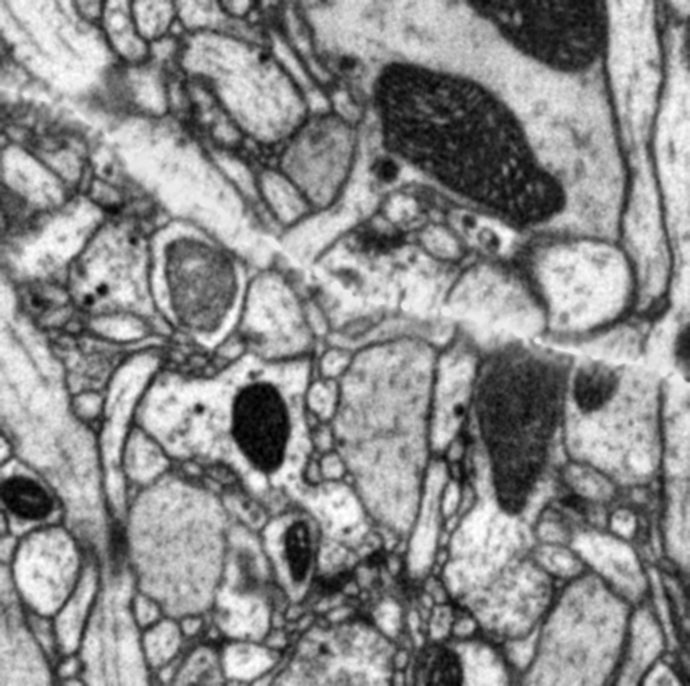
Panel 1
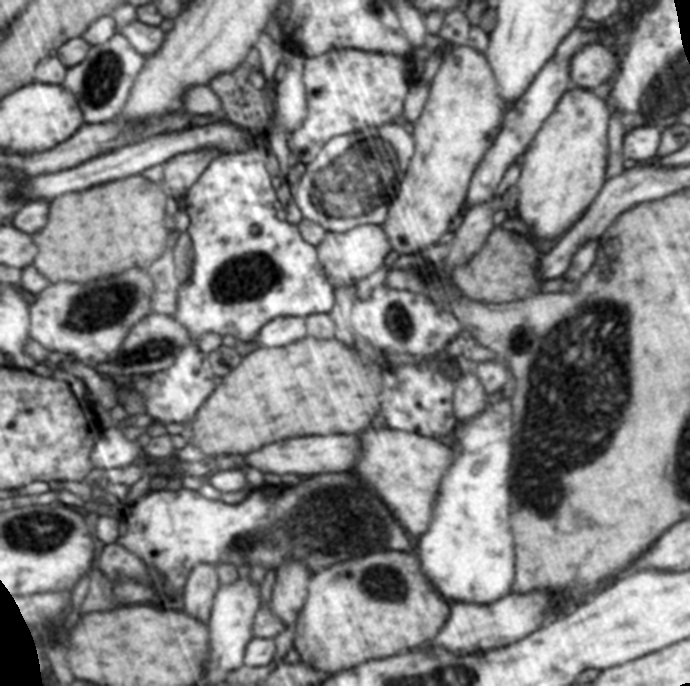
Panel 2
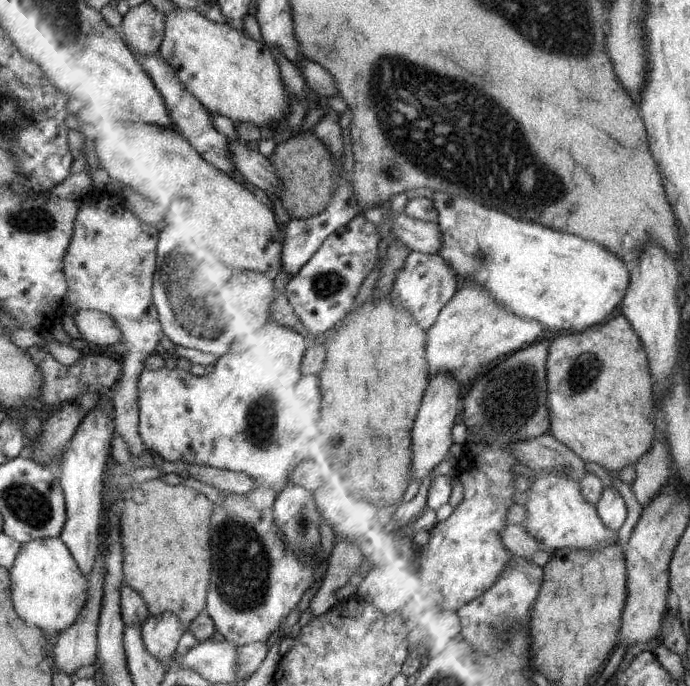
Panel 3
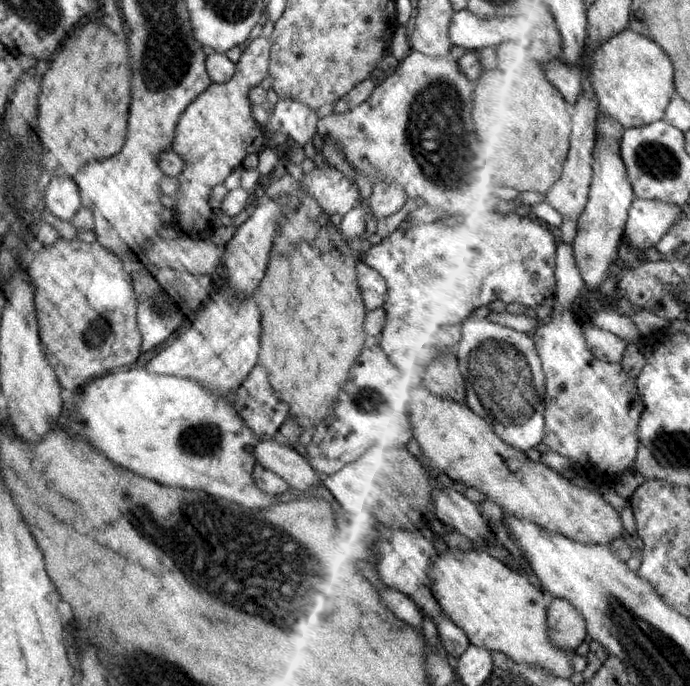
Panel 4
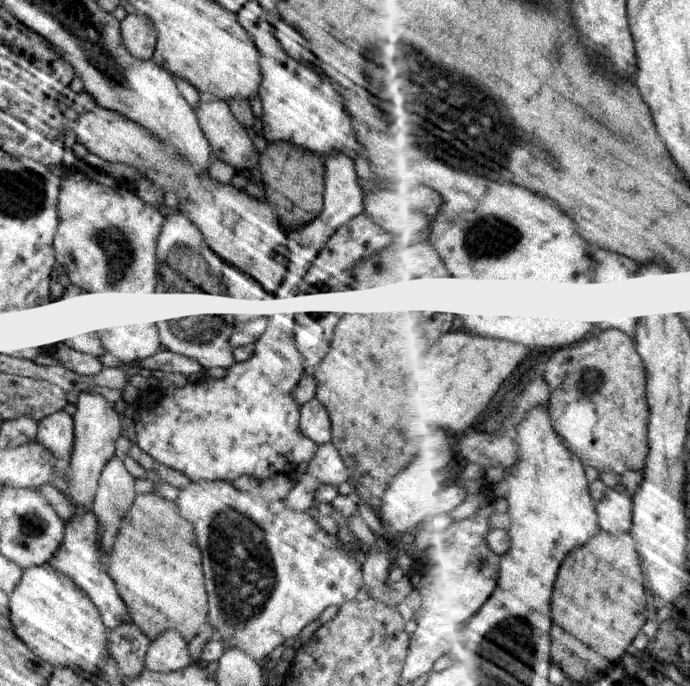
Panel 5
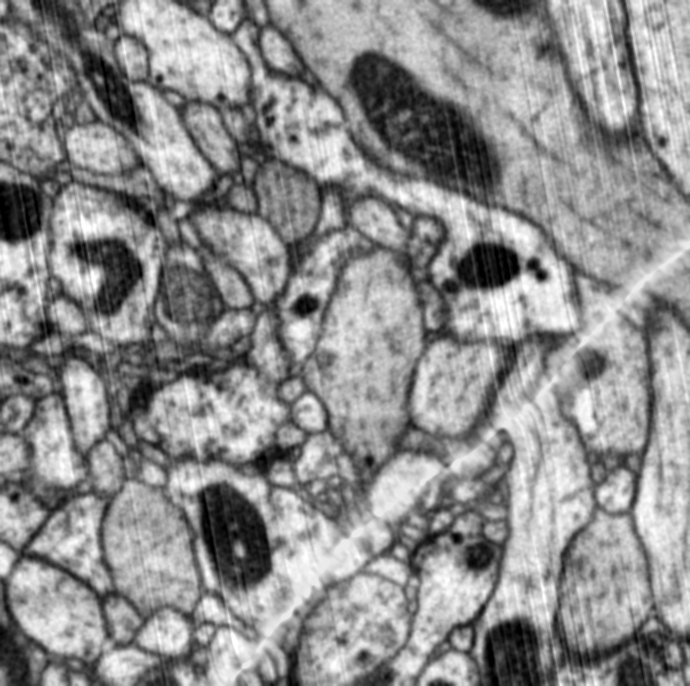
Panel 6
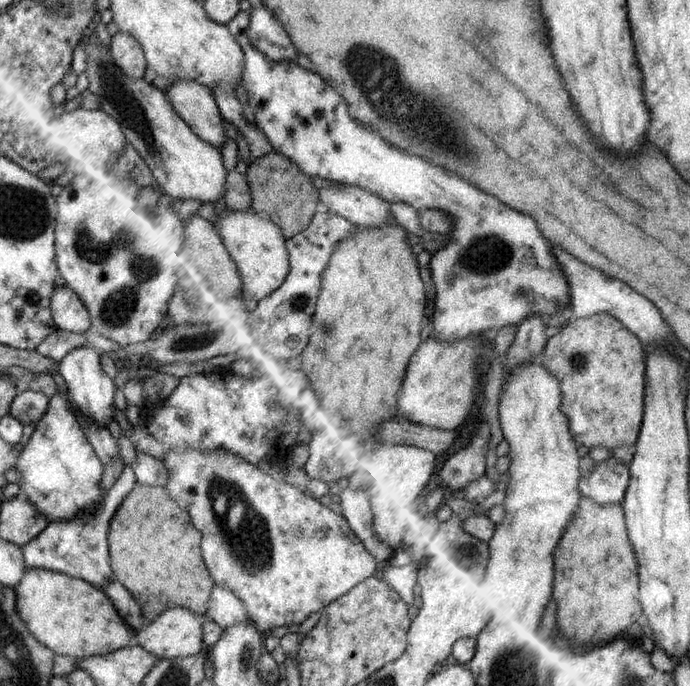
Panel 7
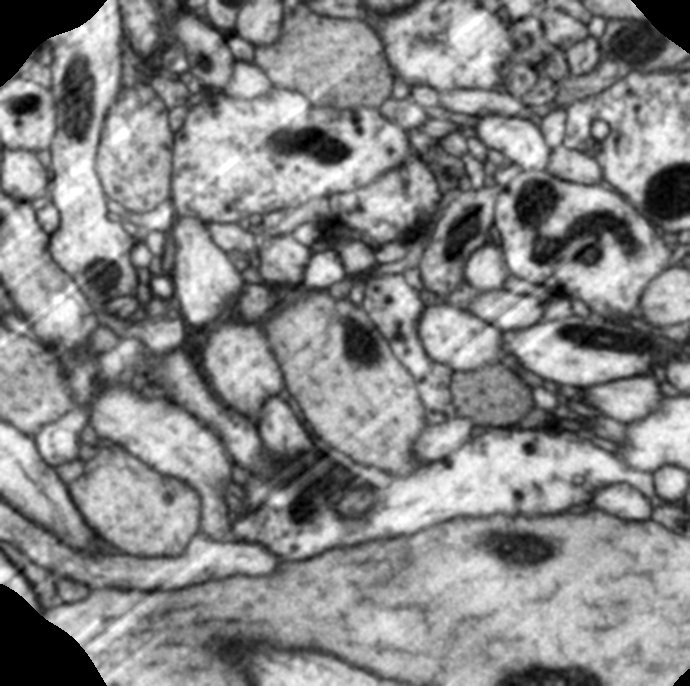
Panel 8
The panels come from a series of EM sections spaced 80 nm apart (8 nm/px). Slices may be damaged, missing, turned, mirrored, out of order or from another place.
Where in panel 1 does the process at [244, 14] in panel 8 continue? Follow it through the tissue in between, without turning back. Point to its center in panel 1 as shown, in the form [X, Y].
[164, 642]

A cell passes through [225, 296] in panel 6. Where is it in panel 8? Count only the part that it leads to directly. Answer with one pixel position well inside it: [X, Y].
[505, 311]

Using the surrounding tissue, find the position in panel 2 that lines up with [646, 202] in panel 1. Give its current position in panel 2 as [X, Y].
[567, 597]

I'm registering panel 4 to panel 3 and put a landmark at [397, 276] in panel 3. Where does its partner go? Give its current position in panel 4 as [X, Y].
[290, 416]

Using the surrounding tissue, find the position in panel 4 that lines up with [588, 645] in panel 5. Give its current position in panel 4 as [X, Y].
[84, 70]

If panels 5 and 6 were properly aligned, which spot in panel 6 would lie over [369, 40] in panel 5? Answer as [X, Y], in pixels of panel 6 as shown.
[364, 56]

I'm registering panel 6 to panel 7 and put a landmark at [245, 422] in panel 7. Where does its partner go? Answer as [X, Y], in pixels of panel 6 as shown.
[236, 421]

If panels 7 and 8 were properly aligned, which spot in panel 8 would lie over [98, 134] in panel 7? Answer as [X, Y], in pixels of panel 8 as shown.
[659, 309]

